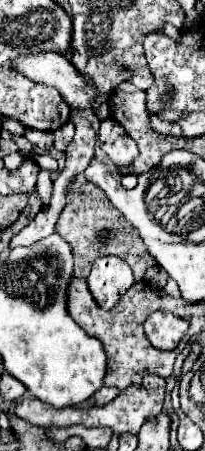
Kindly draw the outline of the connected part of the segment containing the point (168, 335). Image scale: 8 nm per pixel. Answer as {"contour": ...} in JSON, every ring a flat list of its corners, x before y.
{"contour":[[156,311,146,319,144,331,146,331,146,337,150,339,152,347,174,349,174,347,178,347,180,339,186,335,188,321,174,317,168,311]]}

